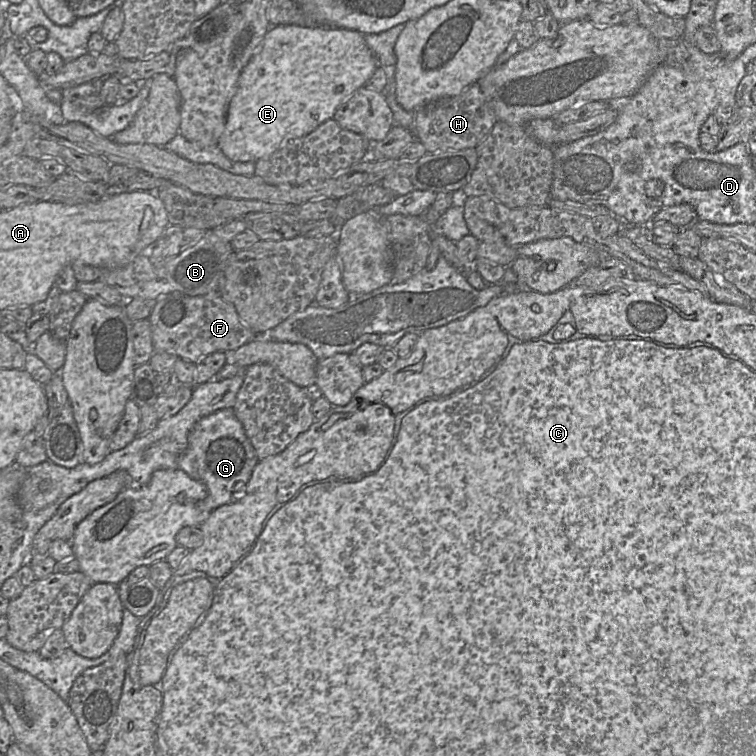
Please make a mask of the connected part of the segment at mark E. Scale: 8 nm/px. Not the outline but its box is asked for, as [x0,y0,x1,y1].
[218,26,379,162]

